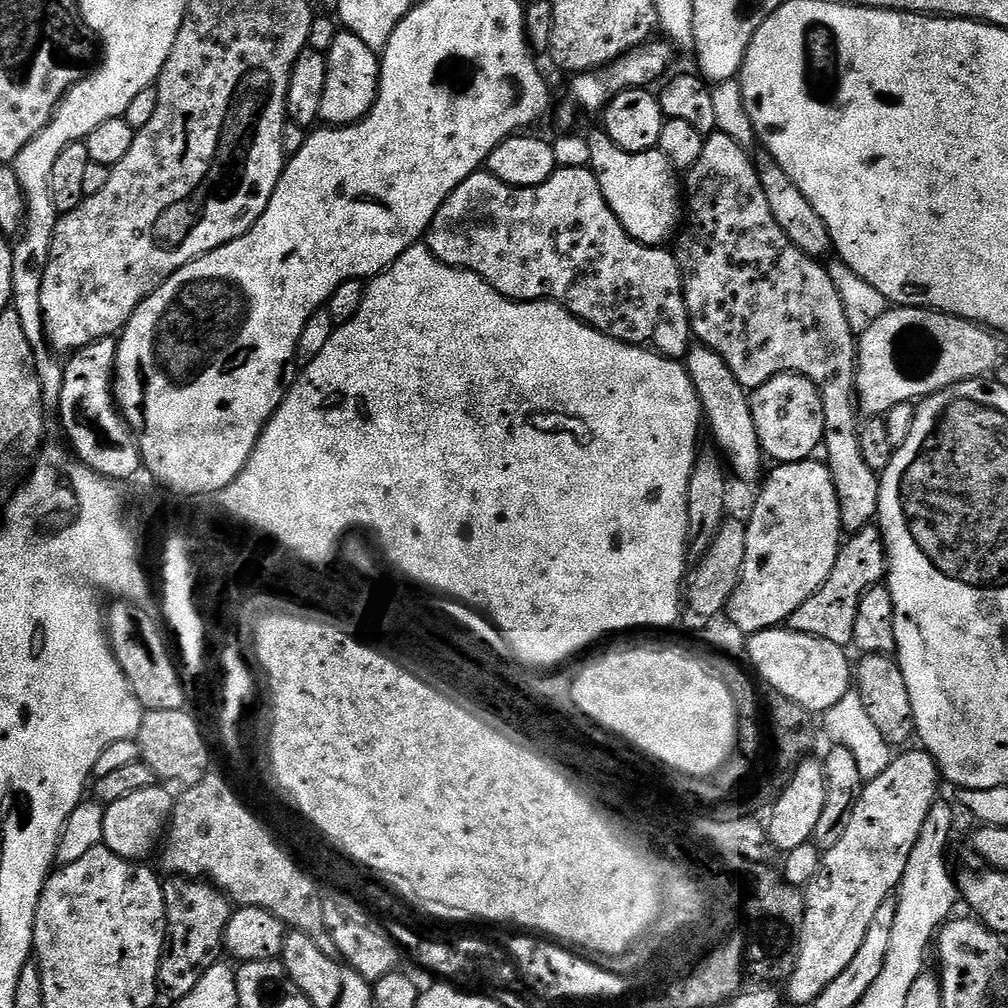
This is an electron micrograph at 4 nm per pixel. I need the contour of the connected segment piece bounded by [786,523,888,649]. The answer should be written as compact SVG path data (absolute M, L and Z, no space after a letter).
M875 523L867 524L862 530L851 533L841 543L840 553L834 562L834 570L830 570L830 578L790 618L786 627L790 632L810 634L814 638L822 638L834 642L838 647L847 649L854 638L854 618L858 618L858 602L862 602L862 594L868 588L881 583L888 570L888 551L884 545L884 536Z

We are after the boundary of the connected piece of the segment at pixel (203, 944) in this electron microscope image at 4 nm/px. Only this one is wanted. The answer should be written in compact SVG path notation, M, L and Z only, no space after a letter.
M177 876L169 877L168 880L163 883L163 904L166 906L168 922L167 944L164 957L160 960L158 985L163 991L165 988L173 996L173 1001L178 1002L186 994L190 994L190 990L194 990L194 986L198 986L198 979L202 978L202 974L210 966L219 963L224 952L224 930L228 925L232 906L228 898L213 885L200 880Z

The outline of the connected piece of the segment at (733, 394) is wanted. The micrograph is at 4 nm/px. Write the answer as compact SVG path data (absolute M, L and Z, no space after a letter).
M692 346L688 349L687 356L682 361L688 369L688 376L692 379L694 390L700 399L703 419L712 427L712 432L716 435L715 443L730 469L731 475L740 480L759 481L765 475L766 457L764 451L760 449L758 434L754 430L754 418L750 414L749 389L734 378L730 366L714 354L714 350L703 346Z

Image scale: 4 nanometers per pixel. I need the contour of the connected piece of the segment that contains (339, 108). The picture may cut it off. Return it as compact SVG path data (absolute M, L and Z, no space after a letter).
M347 30L337 31L326 54L328 73L326 90L322 90L320 120L328 126L357 124L372 109L380 89L380 56L362 38Z

